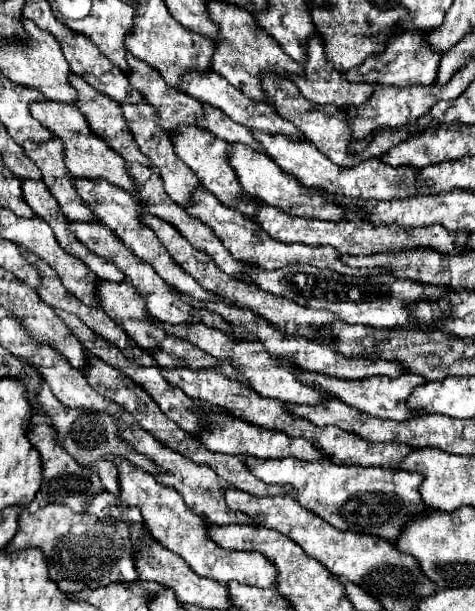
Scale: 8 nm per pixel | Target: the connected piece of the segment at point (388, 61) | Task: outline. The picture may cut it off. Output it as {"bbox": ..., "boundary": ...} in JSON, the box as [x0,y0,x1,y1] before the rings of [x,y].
{"bbox":[345,32,443,86],"boundary":[[[401,32],[395,34],[393,40],[389,40],[387,50],[377,60],[369,60],[361,64],[361,68],[353,68],[353,72],[345,72],[347,80],[353,82],[377,82],[385,86],[409,86],[409,84],[435,84],[439,64],[441,64],[443,52],[437,52],[429,42],[425,32]]]}

